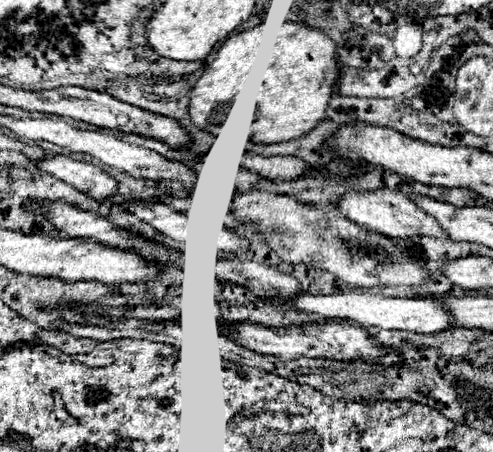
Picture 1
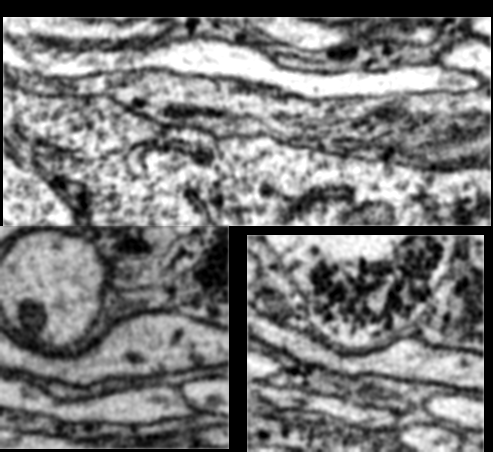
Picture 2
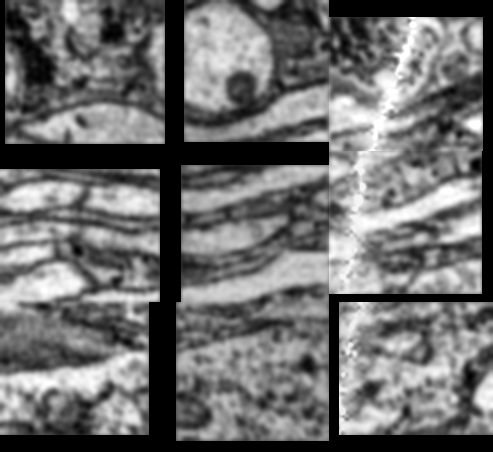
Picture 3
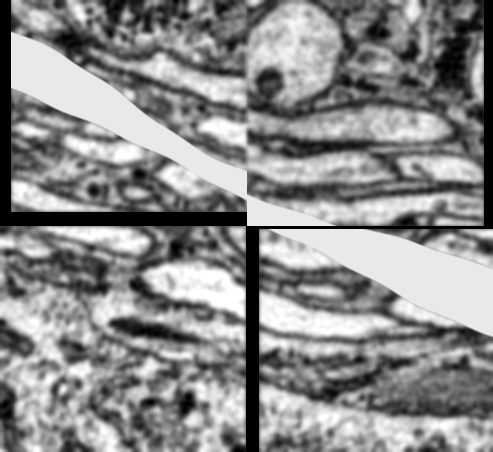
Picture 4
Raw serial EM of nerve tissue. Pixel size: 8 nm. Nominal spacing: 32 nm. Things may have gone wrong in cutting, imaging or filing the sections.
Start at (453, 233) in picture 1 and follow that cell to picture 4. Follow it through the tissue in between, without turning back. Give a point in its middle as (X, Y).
(452, 169)

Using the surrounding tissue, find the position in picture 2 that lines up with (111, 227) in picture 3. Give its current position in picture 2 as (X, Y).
(148, 432)

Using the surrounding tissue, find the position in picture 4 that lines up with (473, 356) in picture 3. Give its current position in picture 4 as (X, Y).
(11, 387)

